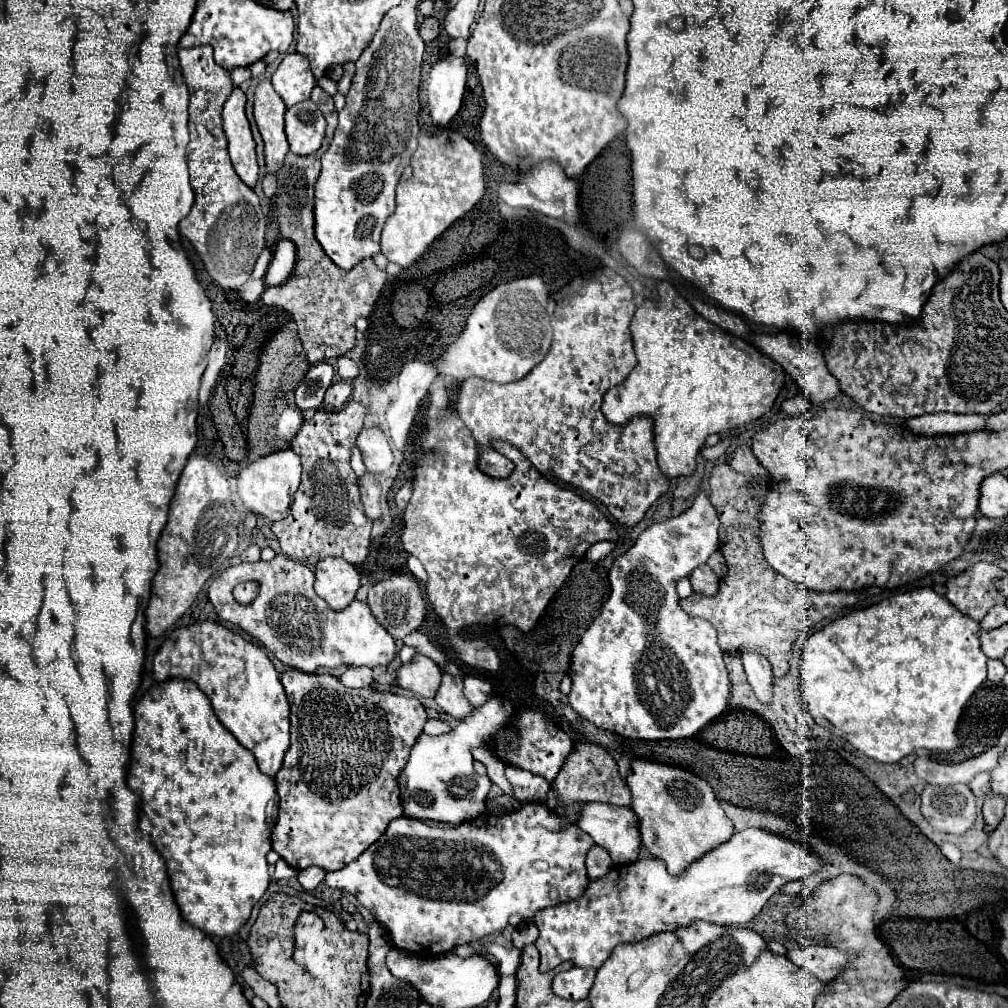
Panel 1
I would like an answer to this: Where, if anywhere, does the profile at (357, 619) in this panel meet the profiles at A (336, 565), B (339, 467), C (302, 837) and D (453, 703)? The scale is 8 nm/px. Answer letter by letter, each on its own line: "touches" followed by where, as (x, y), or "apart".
A: touches (324, 599)
B: touches (292, 557)
C: touches (308, 673)
D: apart

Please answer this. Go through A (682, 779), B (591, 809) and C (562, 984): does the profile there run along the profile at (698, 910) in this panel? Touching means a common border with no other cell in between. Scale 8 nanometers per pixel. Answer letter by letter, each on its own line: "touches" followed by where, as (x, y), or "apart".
A: touches (693, 861)
B: touches (625, 863)
C: touches (586, 966)

